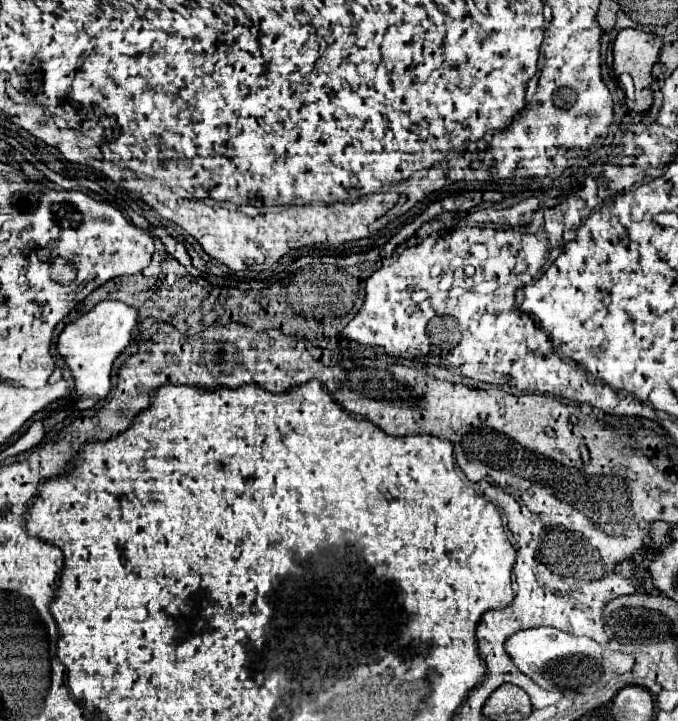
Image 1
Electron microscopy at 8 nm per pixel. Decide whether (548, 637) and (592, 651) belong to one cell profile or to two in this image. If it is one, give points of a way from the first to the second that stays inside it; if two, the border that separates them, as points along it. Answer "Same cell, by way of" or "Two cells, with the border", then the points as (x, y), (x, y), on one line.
Same cell, by way of (568, 646)

